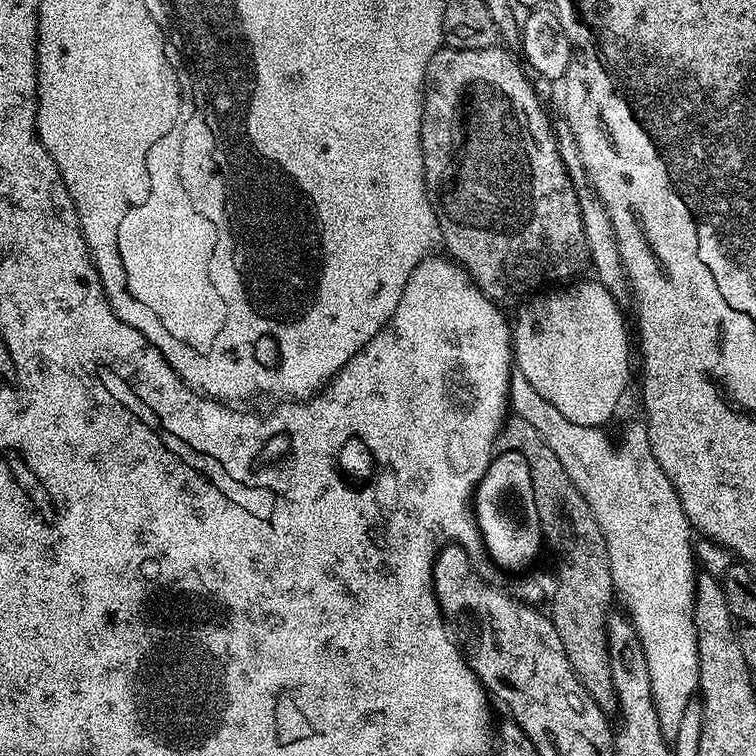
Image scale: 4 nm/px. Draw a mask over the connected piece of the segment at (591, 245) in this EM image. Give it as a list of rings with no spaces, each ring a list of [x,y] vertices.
[[[563,118],[557,119],[554,124],[554,131],[558,154],[562,158],[568,176],[572,179],[572,184],[576,188],[578,206],[582,214],[582,230],[588,243],[588,259],[591,271],[596,271],[594,273],[595,279],[610,292],[615,300],[624,302],[624,299],[629,299],[632,296],[632,285],[628,282],[628,276],[624,273],[624,267],[622,266],[622,258],[618,254],[618,242],[614,234],[614,226],[610,222],[610,214],[606,214],[606,206],[602,206],[602,202],[596,196],[596,191],[588,183],[582,154],[578,154],[578,142],[574,142],[574,134],[568,123]]]

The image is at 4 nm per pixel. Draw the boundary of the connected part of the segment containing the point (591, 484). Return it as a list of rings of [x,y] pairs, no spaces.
[[[513,371],[508,403],[515,415],[521,416],[558,454],[558,462],[562,462],[562,470],[570,478],[570,482],[580,491],[580,496],[590,506],[594,514],[594,522],[602,530],[602,538],[606,538],[606,550],[610,558],[610,574],[615,595],[624,603],[623,611],[632,621],[634,630],[638,630],[638,638],[642,642],[642,654],[646,654],[646,666],[650,670],[650,694],[654,698],[654,710],[658,710],[658,726],[662,726],[662,734],[671,738],[675,736],[682,714],[686,714],[686,706],[697,695],[700,686],[700,663],[698,662],[698,642],[694,630],[694,602],[696,601],[696,556],[692,553],[692,536],[694,529],[688,523],[682,510],[682,502],[662,466],[658,466],[658,458],[650,450],[648,429],[643,423],[632,424],[624,432],[617,448],[612,448],[612,440],[603,427],[582,426],[564,418],[560,410],[556,410],[550,402],[542,398],[534,390],[530,382],[519,371]]]

